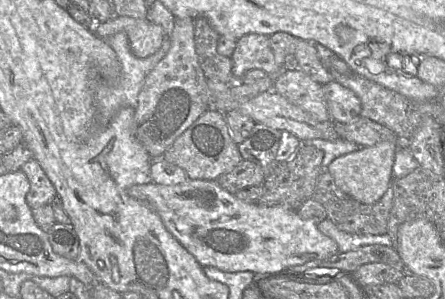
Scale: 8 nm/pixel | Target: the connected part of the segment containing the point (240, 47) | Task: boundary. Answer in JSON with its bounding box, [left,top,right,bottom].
[230,33,282,83]

